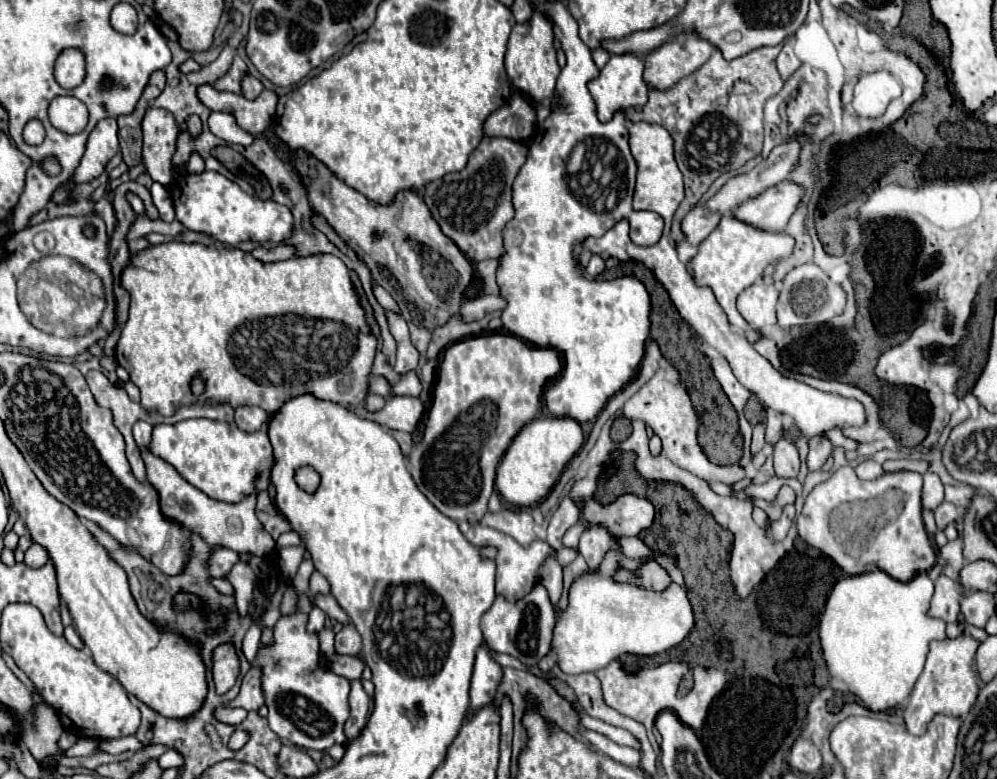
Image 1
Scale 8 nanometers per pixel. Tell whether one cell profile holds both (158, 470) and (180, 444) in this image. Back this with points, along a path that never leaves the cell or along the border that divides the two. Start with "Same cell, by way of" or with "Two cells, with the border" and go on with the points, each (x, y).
Two cells, with the border (153, 424), (149, 450), (154, 455), (164, 459), (172, 467), (175, 467), (188, 483), (197, 487), (197, 490), (209, 495)

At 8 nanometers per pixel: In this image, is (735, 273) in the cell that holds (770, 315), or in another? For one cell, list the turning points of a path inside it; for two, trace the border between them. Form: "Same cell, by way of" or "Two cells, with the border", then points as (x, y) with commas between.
Two cells, with the border (752, 327), (740, 315), (737, 308), (737, 298), (744, 289), (753, 285), (756, 281), (765, 278)

